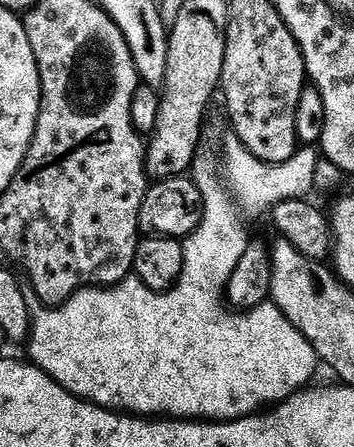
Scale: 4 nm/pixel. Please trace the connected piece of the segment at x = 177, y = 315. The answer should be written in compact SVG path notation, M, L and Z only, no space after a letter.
M196 241L184 243L182 277L170 291L151 291L146 289L146 285L142 285L140 279L129 277L121 283L113 283L111 287L90 287L78 291L60 306L46 309L45 304L37 300L32 286L22 286L22 297L26 297L26 305L32 308L32 334L26 344L26 350L32 354L31 362L45 375L49 375L55 383L65 387L71 395L87 399L89 403L94 403L98 407L106 407L117 413L131 413L136 417L167 417L173 421L231 423L233 419L244 419L248 415L255 415L261 409L289 399L297 391L305 390L315 380L312 378L316 375L316 367L318 368L318 356L314 345L306 341L303 333L284 316L282 309L278 309L271 301L260 303L249 311L229 309L226 306L226 292L230 277L236 268L235 258L216 259L215 253L208 251L206 244L192 242Z

